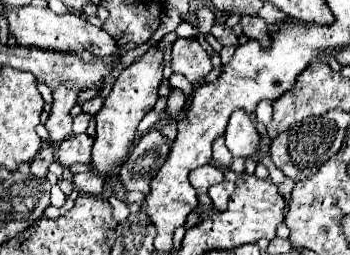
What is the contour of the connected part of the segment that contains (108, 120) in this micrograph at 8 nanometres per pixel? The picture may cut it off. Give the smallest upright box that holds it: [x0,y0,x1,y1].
[92,45,164,199]

